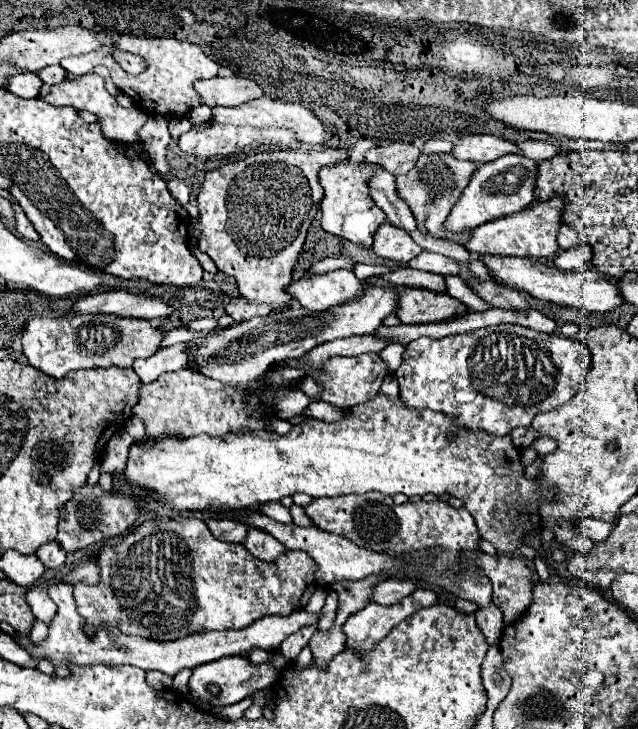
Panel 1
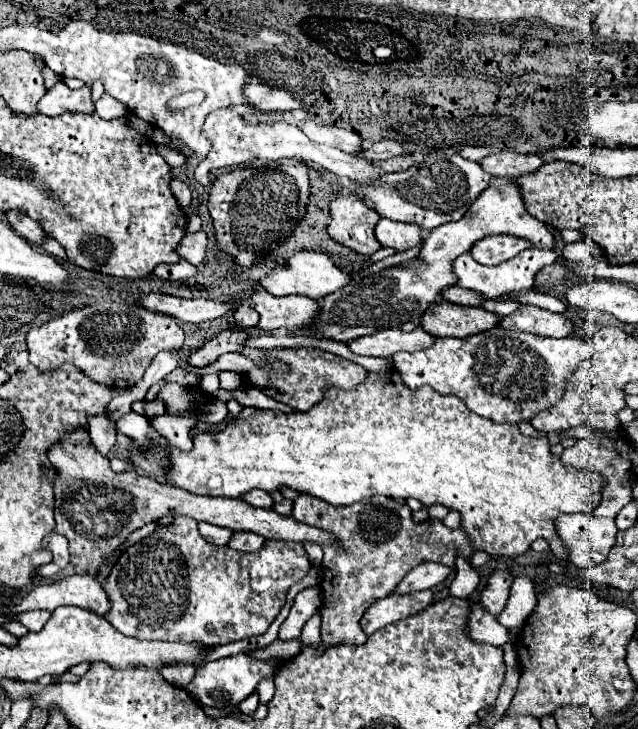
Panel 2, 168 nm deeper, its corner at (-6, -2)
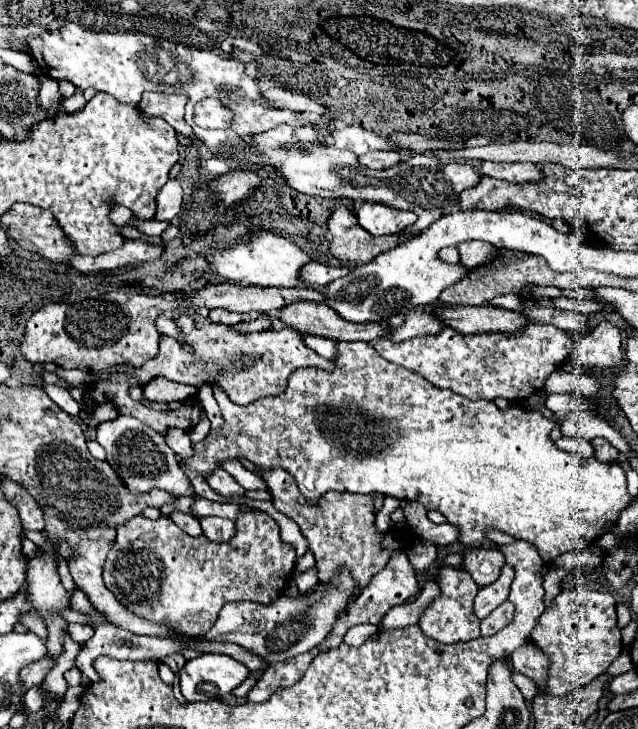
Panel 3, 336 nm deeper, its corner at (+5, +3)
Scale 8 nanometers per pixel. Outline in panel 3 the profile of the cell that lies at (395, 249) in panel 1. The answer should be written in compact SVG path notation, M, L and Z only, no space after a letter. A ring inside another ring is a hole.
M363 203L359 207L357 219L359 219L359 225L375 237L397 235L407 225L417 221L417 217L413 217L413 213L409 211L397 211L383 205L371 205L371 203Z

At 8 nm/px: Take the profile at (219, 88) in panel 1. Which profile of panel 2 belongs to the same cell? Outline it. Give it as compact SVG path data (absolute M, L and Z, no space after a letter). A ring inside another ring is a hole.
M246 84L244 96L246 96L246 100L252 106L256 106L260 110L292 112L296 108L306 108L300 100L296 100L286 90L282 90L282 88L270 88L266 84Z

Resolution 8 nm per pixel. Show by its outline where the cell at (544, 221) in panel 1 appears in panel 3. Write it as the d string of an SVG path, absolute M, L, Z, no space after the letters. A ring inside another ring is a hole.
M465 241L461 243L459 247L459 255L461 255L461 263L467 267L467 269L475 269L475 267L481 267L489 261L493 261L493 257L497 257L497 247L495 245L489 245L485 241Z

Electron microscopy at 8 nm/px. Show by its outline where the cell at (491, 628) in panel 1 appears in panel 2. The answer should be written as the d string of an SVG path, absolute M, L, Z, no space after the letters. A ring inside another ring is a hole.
M494 570L488 580L486 580L486 588L480 594L480 602L484 604L484 608L490 614L500 614L500 610L506 606L508 600L508 592L512 586L514 576L508 570Z

